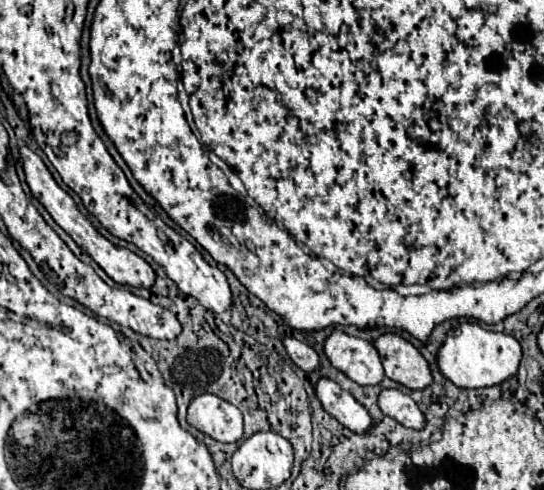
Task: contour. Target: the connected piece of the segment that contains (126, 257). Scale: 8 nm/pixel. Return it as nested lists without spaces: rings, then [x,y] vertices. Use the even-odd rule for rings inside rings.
[[[21,147],[19,153],[21,153],[21,159],[23,159],[23,171],[25,171],[25,177],[27,177],[27,185],[29,185],[31,193],[33,193],[33,197],[39,199],[41,205],[49,211],[49,215],[53,217],[53,221],[55,221],[83,251],[87,251],[87,253],[93,257],[93,261],[95,261],[115,283],[119,283],[119,285],[129,285],[129,287],[145,287],[145,289],[149,289],[149,287],[155,283],[155,271],[153,271],[153,267],[151,267],[143,257],[135,255],[133,251],[129,251],[129,249],[125,249],[125,247],[117,247],[117,245],[113,245],[109,239],[101,237],[101,235],[97,233],[97,229],[91,225],[91,221],[77,209],[73,197],[57,185],[57,181],[53,179],[51,171],[47,169],[47,165],[43,163],[43,159],[41,159],[37,153],[33,153],[29,147]]]

